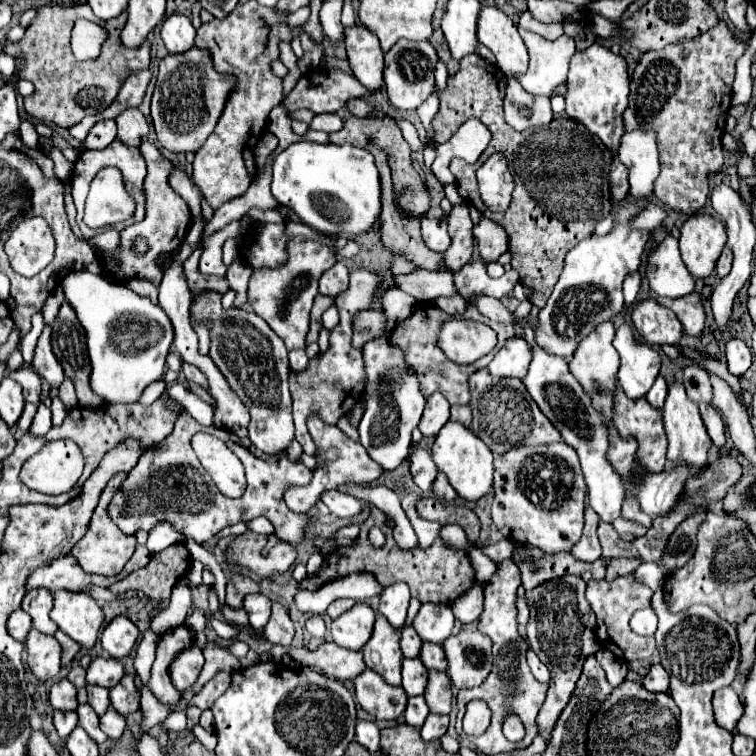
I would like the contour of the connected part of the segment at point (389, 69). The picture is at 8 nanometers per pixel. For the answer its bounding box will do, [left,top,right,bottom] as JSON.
[384,39,436,109]

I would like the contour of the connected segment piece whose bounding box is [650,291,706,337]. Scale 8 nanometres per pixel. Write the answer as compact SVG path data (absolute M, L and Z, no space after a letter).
M650 291L650 295L656 297L656 301L660 301L664 307L668 307L676 313L680 323L684 325L684 331L690 337L700 337L700 333L704 329L704 321L706 321L706 313L704 313L704 307L702 307L700 293L690 293L690 295L680 297L680 299L658 297L652 291Z

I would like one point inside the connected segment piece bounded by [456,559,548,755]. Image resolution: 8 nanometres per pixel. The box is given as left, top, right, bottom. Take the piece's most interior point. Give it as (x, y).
(511, 686)

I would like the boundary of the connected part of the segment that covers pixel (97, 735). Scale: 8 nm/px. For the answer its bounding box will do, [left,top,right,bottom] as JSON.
[76,703,106,743]

